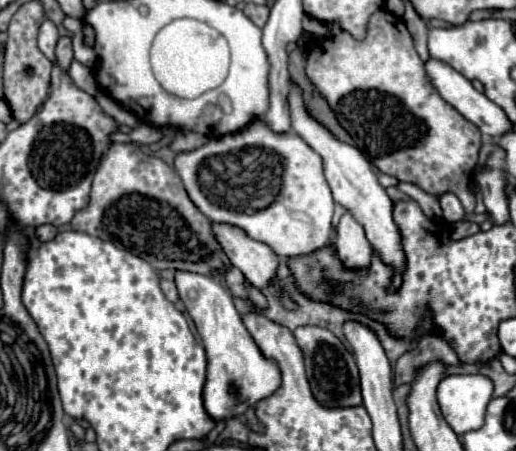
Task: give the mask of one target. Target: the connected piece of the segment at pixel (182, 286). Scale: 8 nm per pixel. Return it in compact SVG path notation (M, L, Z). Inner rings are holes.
M176 270L174 282L178 296L186 306L186 312L198 328L208 356L208 374L204 386L206 412L214 420L228 420L232 416L244 414L250 406L256 404L256 400L270 396L280 386L280 370L276 368L276 362L262 356L246 326L242 324L232 296L216 278Z

